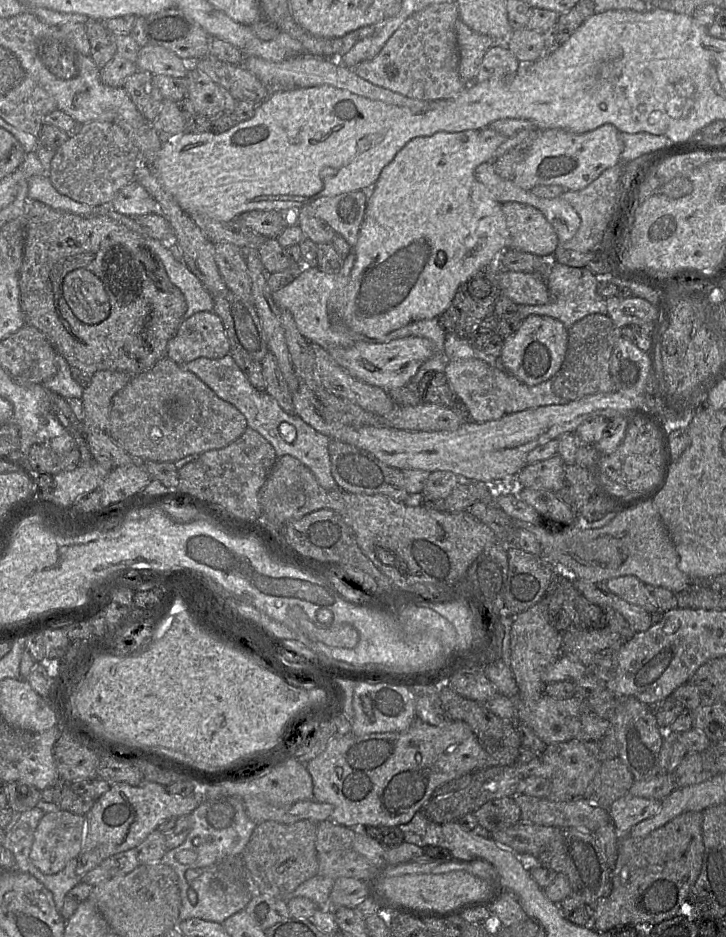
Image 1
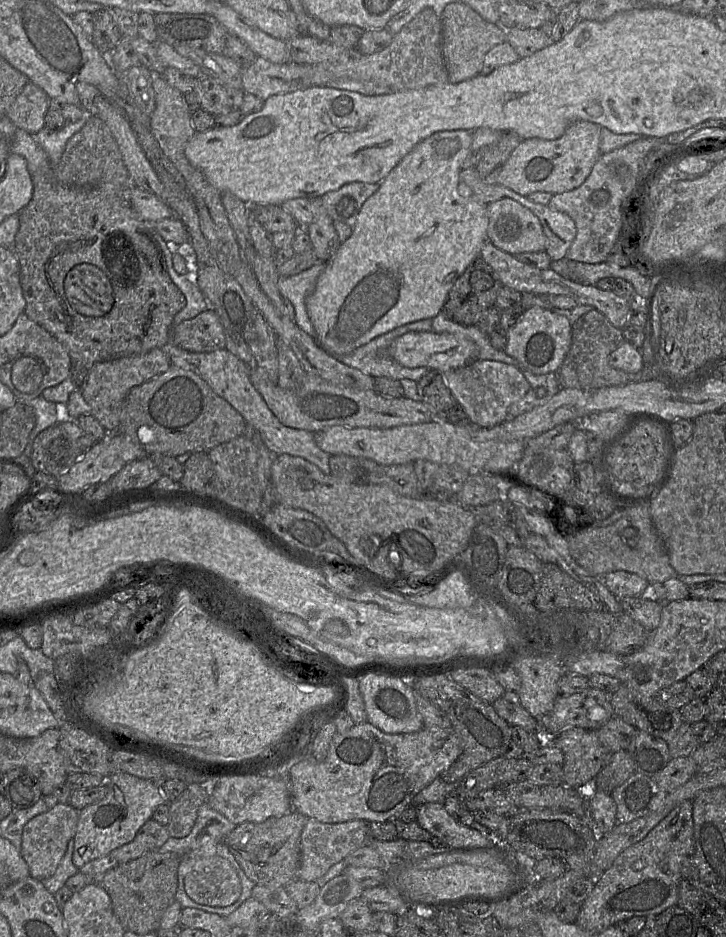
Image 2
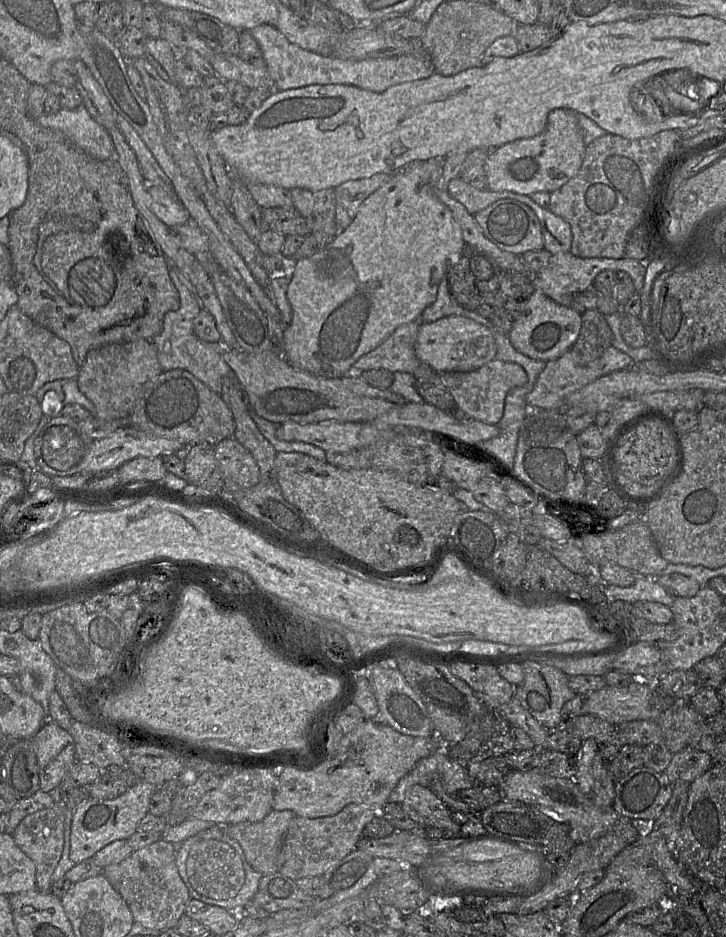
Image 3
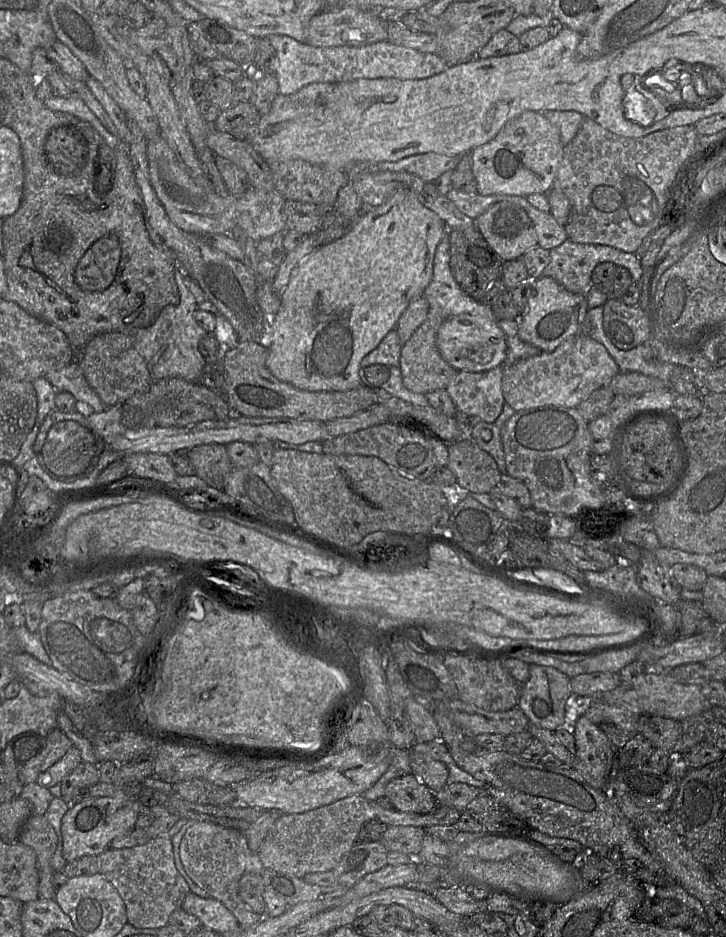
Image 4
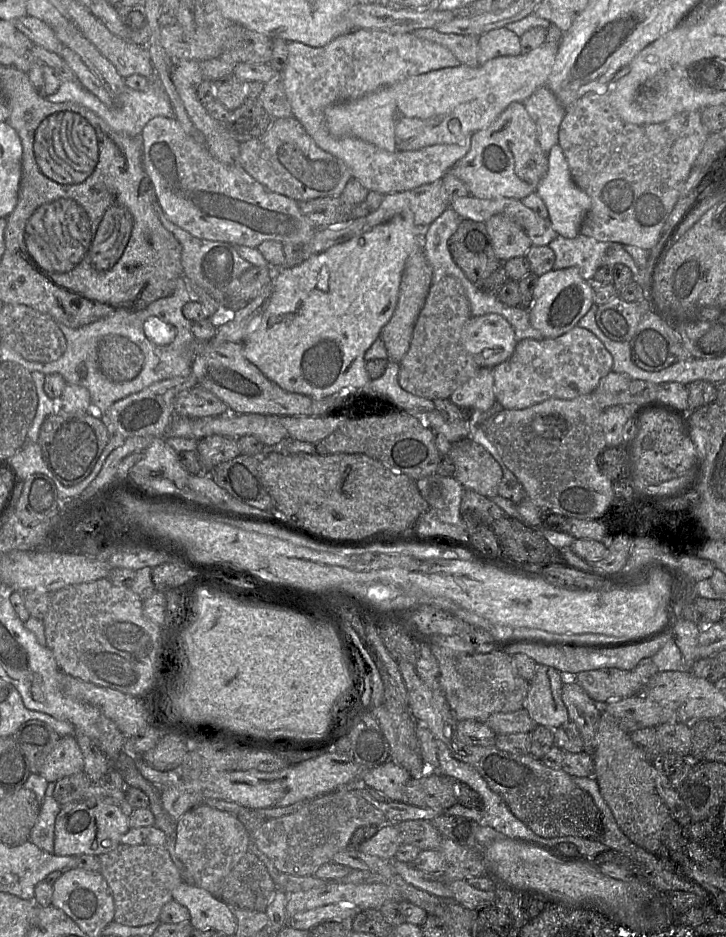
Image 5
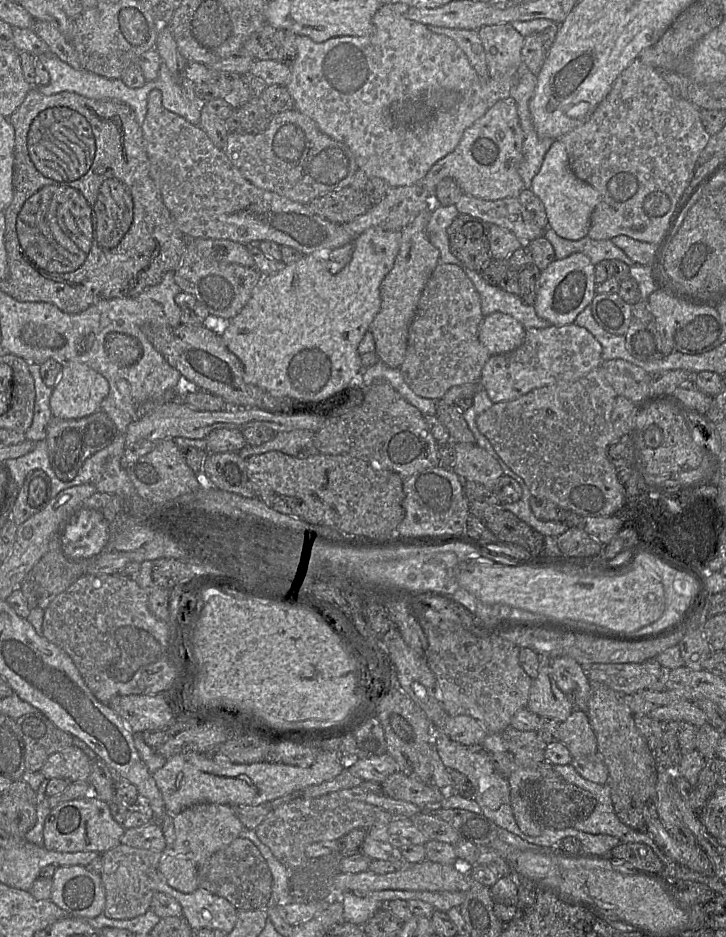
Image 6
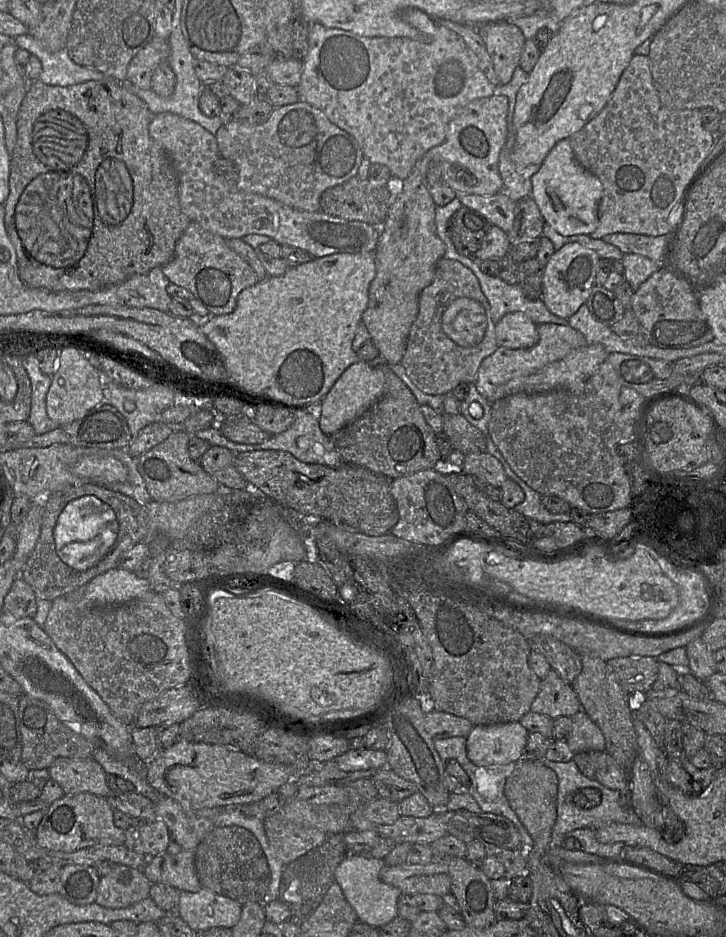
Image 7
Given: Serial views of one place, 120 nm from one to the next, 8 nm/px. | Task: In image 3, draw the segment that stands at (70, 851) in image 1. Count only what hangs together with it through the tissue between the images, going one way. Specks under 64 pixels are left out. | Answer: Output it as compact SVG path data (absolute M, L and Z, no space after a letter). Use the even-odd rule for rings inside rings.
M61 800L52 808L41 809L29 814L21 820L12 834L17 846L35 863L36 890L42 893L51 893L52 874L61 859L64 847L66 808Z

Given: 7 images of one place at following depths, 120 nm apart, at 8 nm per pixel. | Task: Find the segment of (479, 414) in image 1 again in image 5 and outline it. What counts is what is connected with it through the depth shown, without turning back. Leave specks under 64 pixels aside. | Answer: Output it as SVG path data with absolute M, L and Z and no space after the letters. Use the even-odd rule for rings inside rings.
M479 368L473 377L450 395L449 399L458 407L489 410L496 401L492 369Z

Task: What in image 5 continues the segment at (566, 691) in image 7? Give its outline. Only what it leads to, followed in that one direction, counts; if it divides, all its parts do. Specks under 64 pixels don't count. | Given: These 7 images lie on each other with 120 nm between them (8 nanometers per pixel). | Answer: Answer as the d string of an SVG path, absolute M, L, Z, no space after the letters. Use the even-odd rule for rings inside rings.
M537 664L523 705L537 725L556 730L570 720L562 700L562 688L566 679L555 668Z

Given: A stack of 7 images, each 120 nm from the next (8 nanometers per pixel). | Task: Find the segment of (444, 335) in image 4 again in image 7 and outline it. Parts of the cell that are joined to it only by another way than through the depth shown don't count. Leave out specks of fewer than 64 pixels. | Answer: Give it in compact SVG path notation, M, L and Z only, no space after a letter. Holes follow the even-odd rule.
M522 312L508 313L495 324L498 347L527 349L537 344L537 326Z

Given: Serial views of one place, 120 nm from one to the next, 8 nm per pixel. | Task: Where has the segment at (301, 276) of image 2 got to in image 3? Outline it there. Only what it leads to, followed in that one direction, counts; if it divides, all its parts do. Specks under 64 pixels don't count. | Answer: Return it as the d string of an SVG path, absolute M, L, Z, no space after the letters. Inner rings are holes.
M283 256L283 267L270 275L268 295L276 305L284 325L291 322L292 309L287 300L286 292L295 270L296 259Z

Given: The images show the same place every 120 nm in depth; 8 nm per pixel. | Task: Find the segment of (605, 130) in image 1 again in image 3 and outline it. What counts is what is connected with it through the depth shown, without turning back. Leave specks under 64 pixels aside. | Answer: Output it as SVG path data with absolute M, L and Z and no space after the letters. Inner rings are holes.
M554 109L549 113L546 129L541 134L492 149L485 163L488 189L529 196L536 192L551 193L576 176L582 166L587 146L577 113L571 109Z

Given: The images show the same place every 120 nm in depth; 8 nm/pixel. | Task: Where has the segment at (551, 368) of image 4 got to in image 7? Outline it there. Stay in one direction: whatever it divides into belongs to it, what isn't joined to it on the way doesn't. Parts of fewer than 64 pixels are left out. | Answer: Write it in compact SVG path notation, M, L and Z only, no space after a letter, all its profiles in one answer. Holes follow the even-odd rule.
M540 324L537 330L539 341L533 347L527 349L498 347L494 353L482 361L474 384L484 398L494 397L497 391L510 381L534 374L548 364L564 358L571 351L587 345L583 334L569 324Z

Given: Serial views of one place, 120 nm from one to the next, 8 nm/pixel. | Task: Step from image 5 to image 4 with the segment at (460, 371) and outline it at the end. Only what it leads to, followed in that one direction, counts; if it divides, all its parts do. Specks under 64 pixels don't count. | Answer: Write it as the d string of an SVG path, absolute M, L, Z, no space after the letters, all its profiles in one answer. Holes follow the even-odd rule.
M428 306L425 321L411 335L410 339L402 345L398 367L401 371L403 385L411 392L426 394L436 389L446 389L458 372L441 357L436 345L437 332L444 320L437 310L432 310Z

